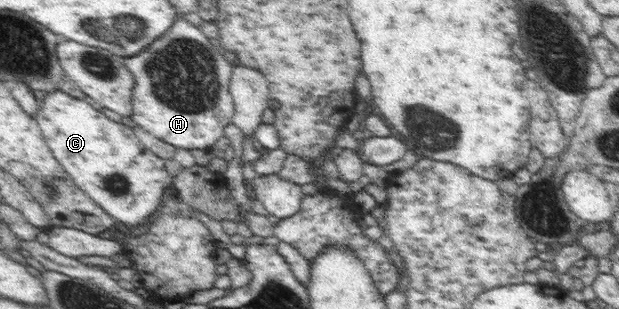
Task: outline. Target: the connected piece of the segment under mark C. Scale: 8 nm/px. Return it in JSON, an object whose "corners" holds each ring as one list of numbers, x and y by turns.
{"corners":[[55,90,39,102,34,116,44,140,74,183,109,216,125,226,139,226,159,207,171,176,163,159,141,144,125,124,109,120,91,104]]}

